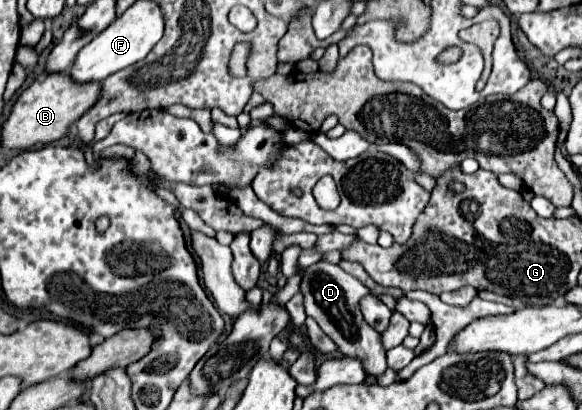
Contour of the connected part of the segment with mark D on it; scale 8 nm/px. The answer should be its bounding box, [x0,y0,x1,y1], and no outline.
[300,260,388,378]

